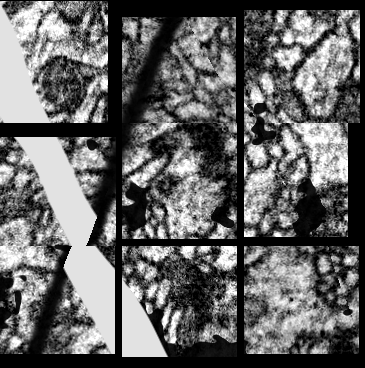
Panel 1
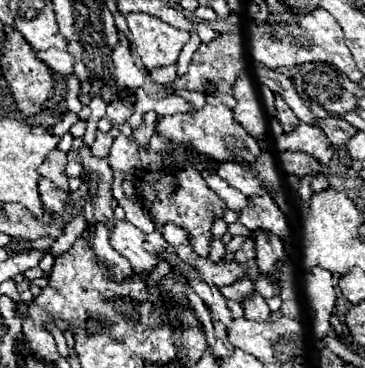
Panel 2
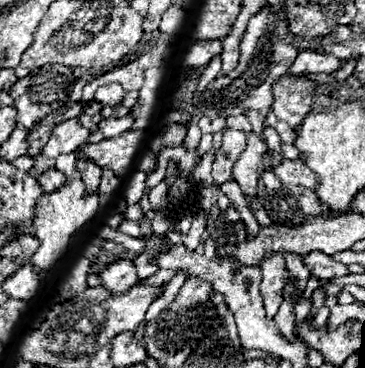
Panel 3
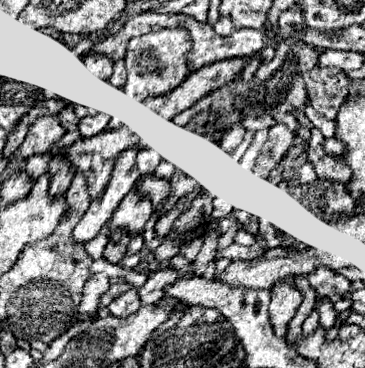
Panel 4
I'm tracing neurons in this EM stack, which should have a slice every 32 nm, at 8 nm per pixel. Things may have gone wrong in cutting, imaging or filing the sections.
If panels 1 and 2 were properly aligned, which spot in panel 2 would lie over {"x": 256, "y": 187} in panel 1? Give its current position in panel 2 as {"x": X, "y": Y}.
{"x": 98, "y": 178}

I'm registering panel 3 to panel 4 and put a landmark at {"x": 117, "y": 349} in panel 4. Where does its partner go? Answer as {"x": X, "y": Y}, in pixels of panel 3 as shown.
{"x": 113, "y": 322}

